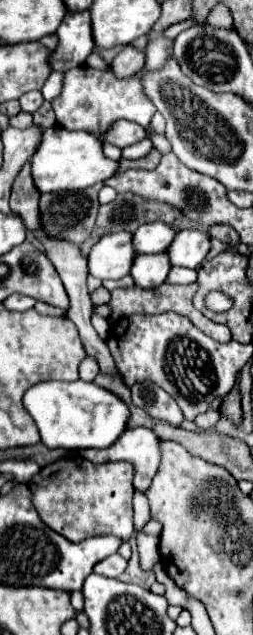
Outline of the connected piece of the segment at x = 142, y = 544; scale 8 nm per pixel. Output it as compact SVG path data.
M139 531L137 533L137 549L141 555L141 567L145 571L151 571L153 563L159 559L159 537Z

